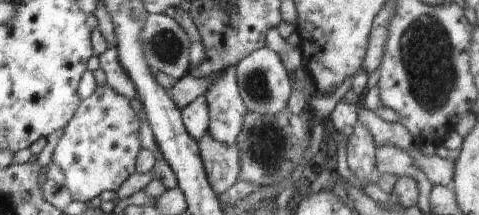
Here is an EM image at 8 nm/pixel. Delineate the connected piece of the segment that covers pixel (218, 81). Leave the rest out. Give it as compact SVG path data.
M235 67L225 68L206 89L209 110L208 132L224 144L236 143L247 113L239 93Z

